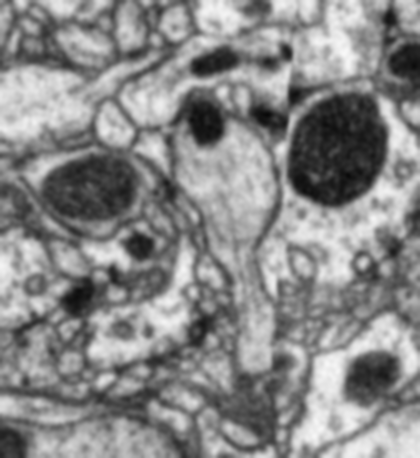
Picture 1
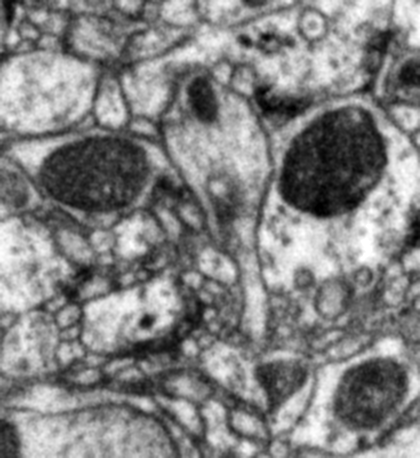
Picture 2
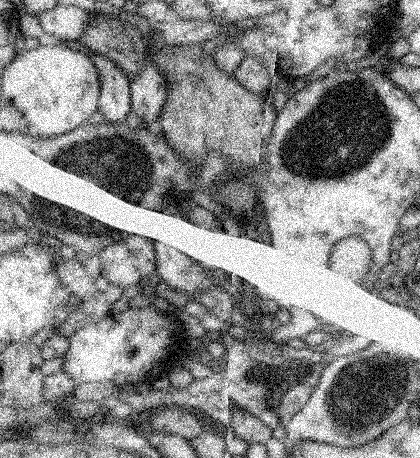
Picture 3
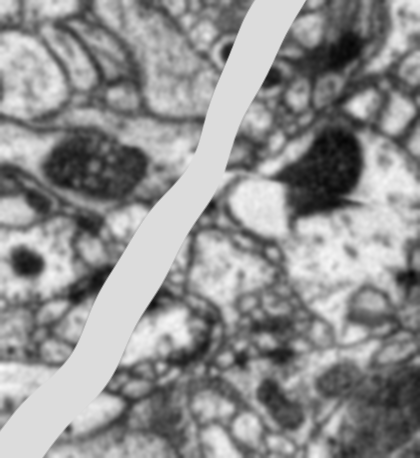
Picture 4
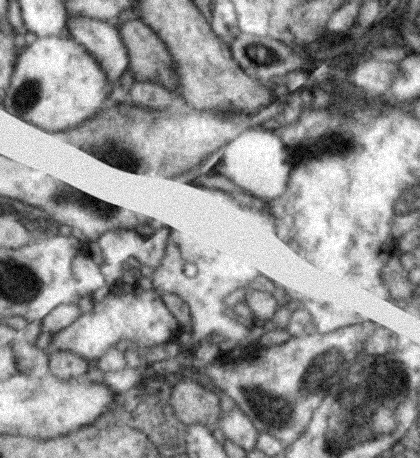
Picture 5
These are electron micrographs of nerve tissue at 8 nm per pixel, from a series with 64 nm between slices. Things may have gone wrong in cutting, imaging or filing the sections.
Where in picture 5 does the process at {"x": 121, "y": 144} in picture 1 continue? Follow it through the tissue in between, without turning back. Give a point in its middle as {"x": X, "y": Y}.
{"x": 101, "y": 38}

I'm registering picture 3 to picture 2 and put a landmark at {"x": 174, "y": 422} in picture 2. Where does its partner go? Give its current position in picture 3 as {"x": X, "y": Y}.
{"x": 162, "y": 456}

